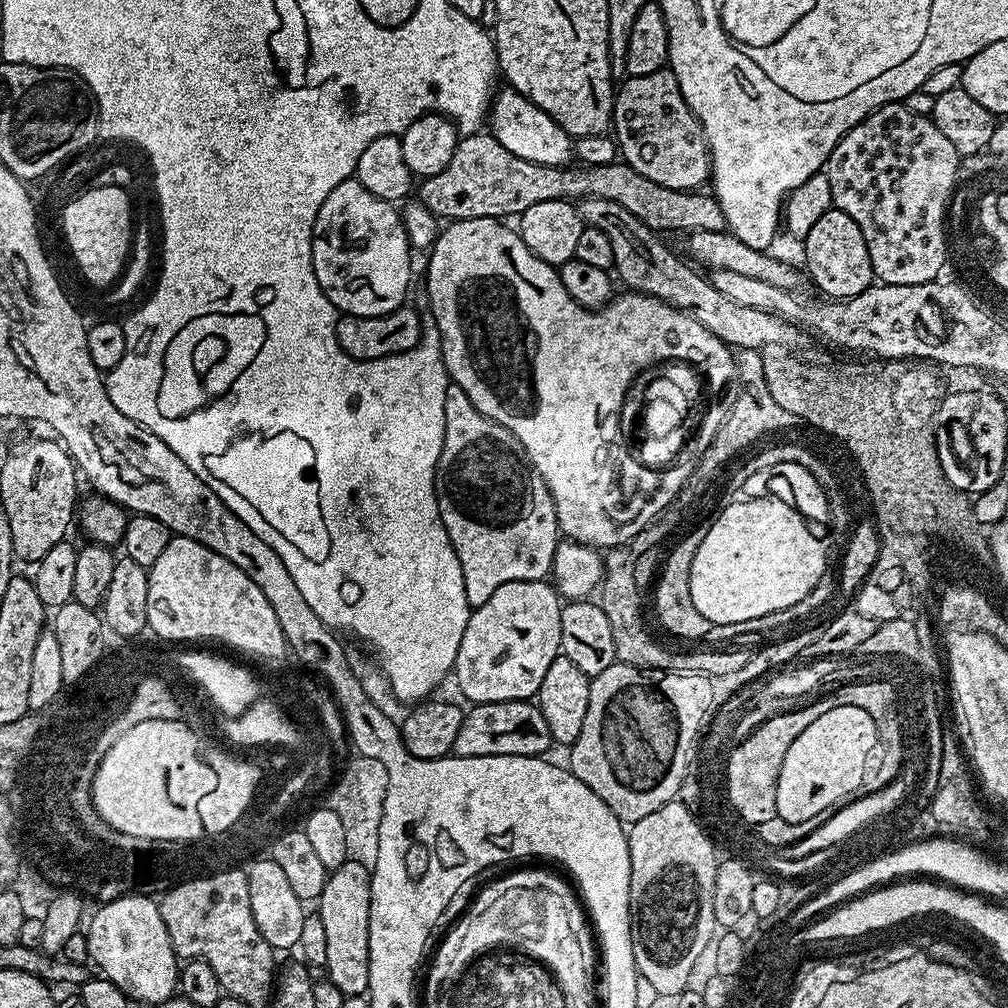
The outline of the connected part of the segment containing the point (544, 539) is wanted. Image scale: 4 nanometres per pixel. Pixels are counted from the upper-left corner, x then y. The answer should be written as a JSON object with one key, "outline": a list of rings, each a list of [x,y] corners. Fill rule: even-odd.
{"outline":[[[449,383],[446,390],[444,441],[442,442],[442,454],[436,463],[436,490],[440,505],[440,521],[444,523],[446,534],[454,546],[454,554],[458,554],[458,562],[462,566],[462,578],[466,586],[466,598],[468,599],[469,609],[482,606],[486,602],[486,598],[490,598],[490,594],[494,594],[494,590],[498,590],[498,586],[506,586],[506,582],[543,580],[551,573],[556,546],[562,536],[560,523],[556,517],[556,507],[554,506],[552,492],[546,486],[543,478],[536,472],[535,468],[529,464],[528,457],[525,456],[524,448],[518,442],[518,438],[514,438],[514,434],[510,434],[510,430],[506,430],[506,426],[502,426],[498,422],[486,418],[486,414],[482,414],[474,406],[474,402],[470,402],[470,398],[466,398],[466,390],[462,390],[454,383]]]}

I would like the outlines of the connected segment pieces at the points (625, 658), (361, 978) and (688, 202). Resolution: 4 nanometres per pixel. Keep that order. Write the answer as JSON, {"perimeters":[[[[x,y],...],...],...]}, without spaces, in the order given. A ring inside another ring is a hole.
{"perimeters":[[[[610,548],[607,549],[603,561],[604,575],[602,587],[598,592],[598,603],[606,618],[610,618],[610,630],[614,630],[617,661],[635,668],[651,668],[662,672],[695,672],[700,668],[700,650],[690,650],[688,653],[667,652],[658,641],[652,640],[647,626],[644,625],[644,616],[640,613],[642,589],[636,581],[636,568],[632,564],[632,556],[628,556],[628,552]]],[[[345,860],[342,866],[329,871],[318,901],[318,915],[326,930],[326,976],[344,992],[345,997],[363,996],[368,990],[371,893],[372,873],[369,868],[354,860]]],[[[476,130],[473,136],[457,139],[454,158],[446,165],[442,174],[425,176],[418,184],[418,198],[438,218],[445,218],[455,222],[457,220],[473,220],[474,218],[508,218],[530,210],[534,202],[550,202],[551,200],[571,199],[578,202],[588,197],[594,199],[609,199],[624,206],[626,210],[634,214],[634,217],[641,220],[648,228],[657,234],[664,232],[722,232],[725,231],[724,215],[718,206],[715,195],[704,190],[674,190],[666,186],[658,186],[658,182],[650,182],[642,174],[638,174],[629,164],[617,162],[615,164],[590,164],[587,166],[542,166],[534,162],[526,162],[526,158],[518,158],[518,154],[510,154],[498,138],[484,130]]]]}

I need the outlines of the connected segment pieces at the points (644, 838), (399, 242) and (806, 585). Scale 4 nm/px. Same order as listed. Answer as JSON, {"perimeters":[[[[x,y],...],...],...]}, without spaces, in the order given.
{"perimeters":[[[[671,800],[666,806],[658,806],[654,814],[638,818],[628,829],[630,850],[630,890],[628,913],[634,962],[639,979],[652,987],[657,997],[679,997],[689,987],[688,975],[700,960],[700,955],[709,951],[718,925],[714,918],[714,878],[716,877],[717,845],[703,824],[692,814],[687,803]]],[[[355,178],[343,180],[338,186],[334,186],[334,190],[330,190],[330,198],[322,202],[322,210],[318,210],[318,218],[314,222],[312,261],[314,262],[314,274],[318,278],[318,286],[322,286],[326,298],[330,298],[330,302],[337,310],[349,316],[381,316],[401,307],[405,303],[404,295],[408,292],[408,283],[412,280],[412,255],[414,252],[406,238],[406,230],[400,221],[399,211],[389,201],[374,198],[374,194],[370,194],[370,190],[366,190],[366,186],[359,184]]],[[[794,462],[778,465],[774,472],[775,475],[778,474],[784,479],[784,485],[777,492],[772,492],[769,496],[756,496],[753,500],[736,498],[718,513],[716,521],[703,529],[704,537],[698,546],[698,554],[694,554],[694,566],[690,566],[690,598],[694,598],[694,606],[698,606],[698,614],[702,614],[702,618],[706,618],[709,625],[736,625],[740,622],[749,622],[750,618],[760,618],[762,615],[774,614],[778,610],[786,610],[790,606],[802,602],[802,598],[806,598],[806,594],[810,594],[810,590],[814,590],[814,586],[822,578],[822,574],[830,568],[828,528],[830,529],[832,524],[832,516],[831,510],[828,508],[828,498],[822,486],[818,484],[810,470],[796,465]]]]}

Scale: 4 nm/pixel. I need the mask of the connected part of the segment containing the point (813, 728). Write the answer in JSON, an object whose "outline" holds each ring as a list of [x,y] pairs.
{"outline":[[[837,706],[826,710],[822,718],[817,718],[794,738],[790,750],[786,750],[786,758],[782,758],[776,787],[776,813],[788,820],[805,819],[812,816],[812,812],[820,812],[824,804],[832,804],[836,796],[844,796],[848,788],[856,788],[868,748],[872,748],[872,723],[864,712]]]}

